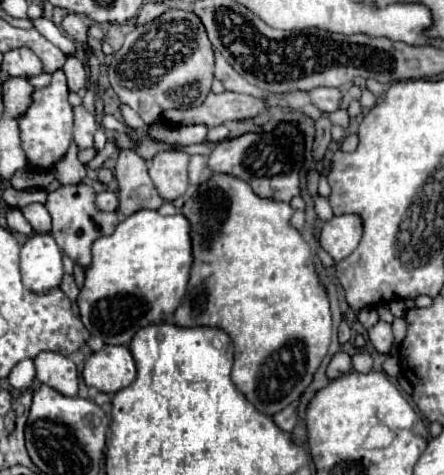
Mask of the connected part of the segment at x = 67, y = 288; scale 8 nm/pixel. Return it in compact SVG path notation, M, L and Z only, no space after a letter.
M65 275L63 283L61 283L61 291L73 301L73 313L79 317L79 309L77 309L77 295L79 295L79 289L75 285L75 279L71 275Z

